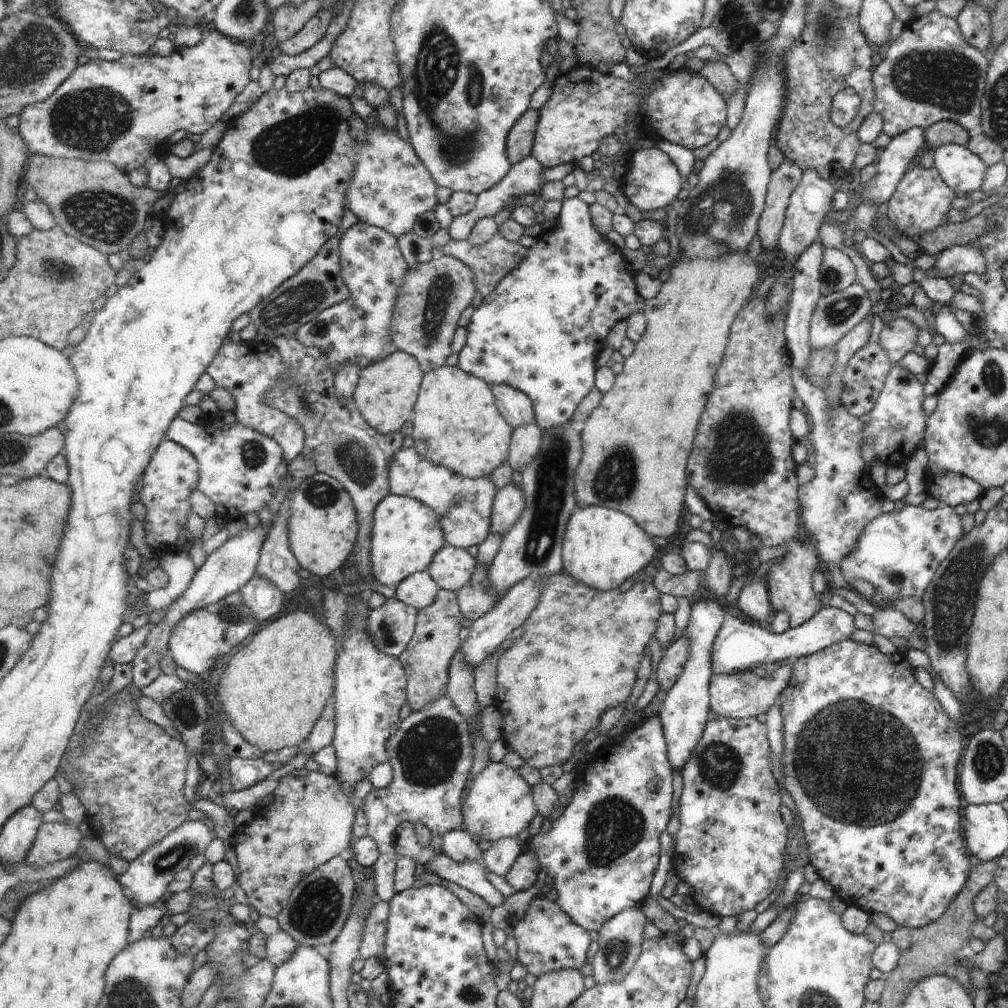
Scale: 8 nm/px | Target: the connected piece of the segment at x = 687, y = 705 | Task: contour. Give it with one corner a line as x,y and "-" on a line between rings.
701,598
692,601
690,619
684,630
689,638
689,660
685,664
683,674
679,676
677,683
667,693
657,715
663,722
669,757
673,769
683,771
685,764
689,762
695,753
699,734
703,730
703,724
707,720
707,702
709,702
711,672
711,644
715,642
720,628
725,620
725,608
721,610
713,598

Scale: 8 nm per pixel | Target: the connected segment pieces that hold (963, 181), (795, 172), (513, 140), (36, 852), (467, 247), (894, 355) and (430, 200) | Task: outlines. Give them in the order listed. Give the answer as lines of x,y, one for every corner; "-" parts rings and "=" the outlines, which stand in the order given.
953,143
932,151
934,168
948,188
962,196
981,190
987,166
973,152
=
785,160
770,172
763,211
756,227
757,238
765,252
771,252
771,250
775,252
777,249
777,236
783,226
782,221
788,206
788,199
791,192
795,190
795,186
799,184
799,180
801,180
799,168
=
529,108
511,130
508,137
507,153
512,166
524,162
525,158
532,156
535,136
538,131
539,120
541,120
539,111
539,109
=
43,822
33,846
27,852
26,862
32,866
48,866
69,859
79,850
83,838
81,830
73,823
=
500,233
495,234
487,244
481,244
481,246
477,247
468,241
452,239
444,246
433,246
434,259
439,259
443,256
453,256
453,258
461,260
463,264
467,264
473,270
476,277
477,292
481,294
483,299
489,298
495,292
497,286
503,281
503,278
519,266
519,262
525,258
525,254
527,254
527,248
525,246
521,246
517,242
510,242
=
891,318
884,322
878,333
877,344
887,354
887,360
892,365
913,350
917,331
918,329
905,318
=
365,124
366,141
357,142
357,158
355,158
355,176
351,180
351,188
347,194
349,207
352,213
359,218
361,223
371,224
383,228
386,232
401,238
407,232
415,230
415,222
421,214
426,214
435,210
437,201
437,190
440,188
435,182
431,172
427,170
414,146
399,136
396,129
389,130
379,124
379,126
369,126

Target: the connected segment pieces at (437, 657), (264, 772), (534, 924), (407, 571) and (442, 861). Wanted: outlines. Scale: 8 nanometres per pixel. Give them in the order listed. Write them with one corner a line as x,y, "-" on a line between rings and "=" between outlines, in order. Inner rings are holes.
440,589
431,606
419,611
414,639
403,652
403,656
398,658
409,676
407,703
411,712
423,710
425,706
433,704
435,700
439,700
443,694
446,694
451,662
462,646
462,642
459,642
459,632
463,628
463,617
457,593
445,589
=
233,758
230,759
229,770
230,780
234,791
245,791
253,788
268,780
275,774
270,760
264,761
262,759
245,759
=
538,894
532,898
529,903
528,909
524,914
524,917
518,922
511,924
510,916
509,923
512,926
514,938
517,940
519,948
519,960
518,962
536,978
539,976
545,976
553,970
563,970
563,968
573,968
573,970
581,970
587,962
587,952
589,952
589,946
591,946
591,938
589,938
589,931
579,926
573,921
571,916
567,915
567,912
559,906
559,902
549,900
544,896
538,896
=
396,494
387,495
374,514
371,538
371,574
380,584
397,588
416,572
427,571
435,554
447,545
445,532
433,508
420,500
=
446,853
435,856
435,860
420,867
422,871
428,871
441,879
455,883
459,887
467,889
471,893
479,895
492,908
503,906
505,896
487,878
487,866
484,860
467,860
457,862

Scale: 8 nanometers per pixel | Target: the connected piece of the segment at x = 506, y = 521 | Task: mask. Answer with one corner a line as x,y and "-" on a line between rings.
511,482
509,486
498,490
494,502
491,532
505,535
511,526
515,526
525,510
525,492
522,486

